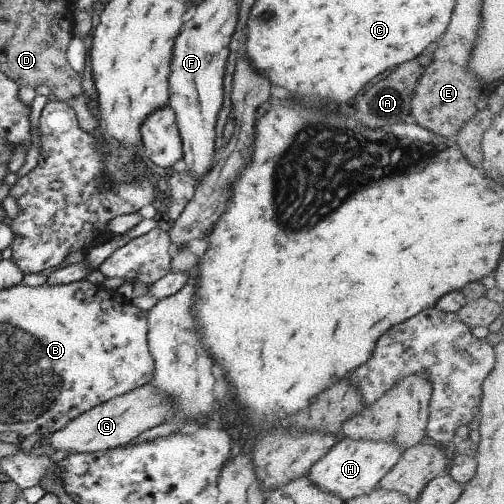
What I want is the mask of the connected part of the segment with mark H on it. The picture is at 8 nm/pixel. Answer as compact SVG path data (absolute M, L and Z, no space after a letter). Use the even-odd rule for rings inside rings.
M343 436L327 451L327 454L313 463L308 472L309 480L313 482L313 486L329 494L337 494L342 503L347 502L349 498L367 494L376 488L379 480L398 461L403 451L401 446L397 446L397 442L356 440Z

